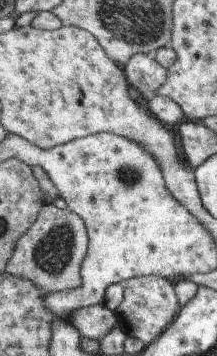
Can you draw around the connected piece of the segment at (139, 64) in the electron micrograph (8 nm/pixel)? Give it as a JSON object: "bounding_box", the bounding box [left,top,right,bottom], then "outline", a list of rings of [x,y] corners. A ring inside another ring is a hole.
{"bounding_box":[123,53,168,101],"outline":[[[137,53],[123,66],[130,85],[134,86],[147,101],[158,95],[167,80],[168,70],[153,54]]]}

